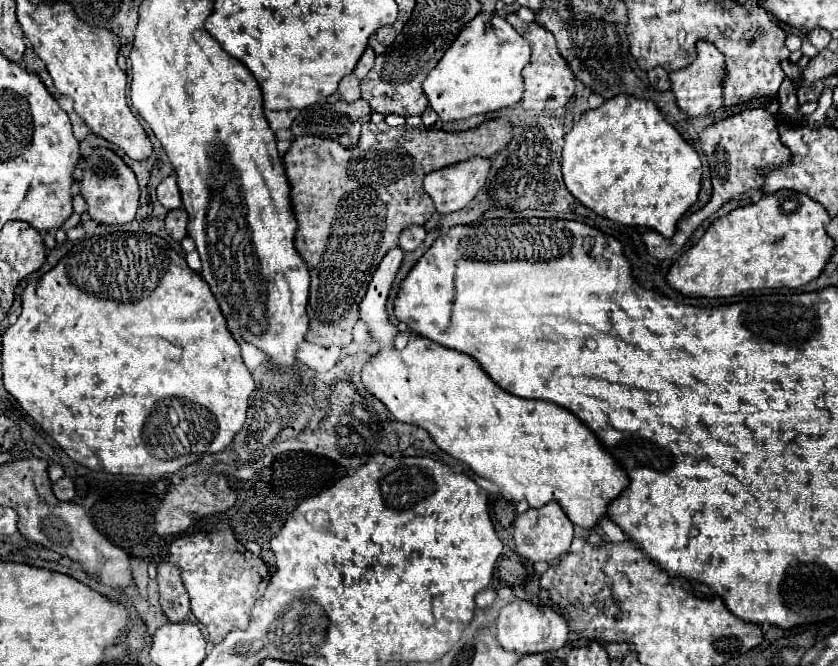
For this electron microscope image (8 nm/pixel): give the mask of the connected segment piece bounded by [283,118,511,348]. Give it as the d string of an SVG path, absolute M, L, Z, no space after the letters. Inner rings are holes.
M491 118L475 128L461 132L431 130L425 126L387 126L385 122L373 124L365 122L361 128L361 138L355 148L343 148L335 140L297 136L283 156L285 172L291 184L293 210L297 214L297 234L295 248L309 264L311 272L311 294L307 304L307 314L311 326L307 332L307 342L329 348L345 348L351 344L351 332L359 320L359 302L365 296L367 284L381 262L381 258L395 246L399 246L399 236L409 224L425 224L435 212L433 200L423 190L423 176L445 168L449 164L467 160L469 156L491 158L495 152L507 146L511 140L511 122L507 118Z

